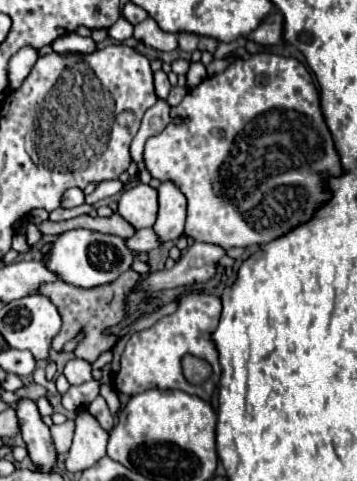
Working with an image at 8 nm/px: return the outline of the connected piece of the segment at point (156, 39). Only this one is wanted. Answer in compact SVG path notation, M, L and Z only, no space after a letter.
M147 17L143 23L135 25L133 37L157 51L175 51L177 49L177 35L163 31L151 17Z

